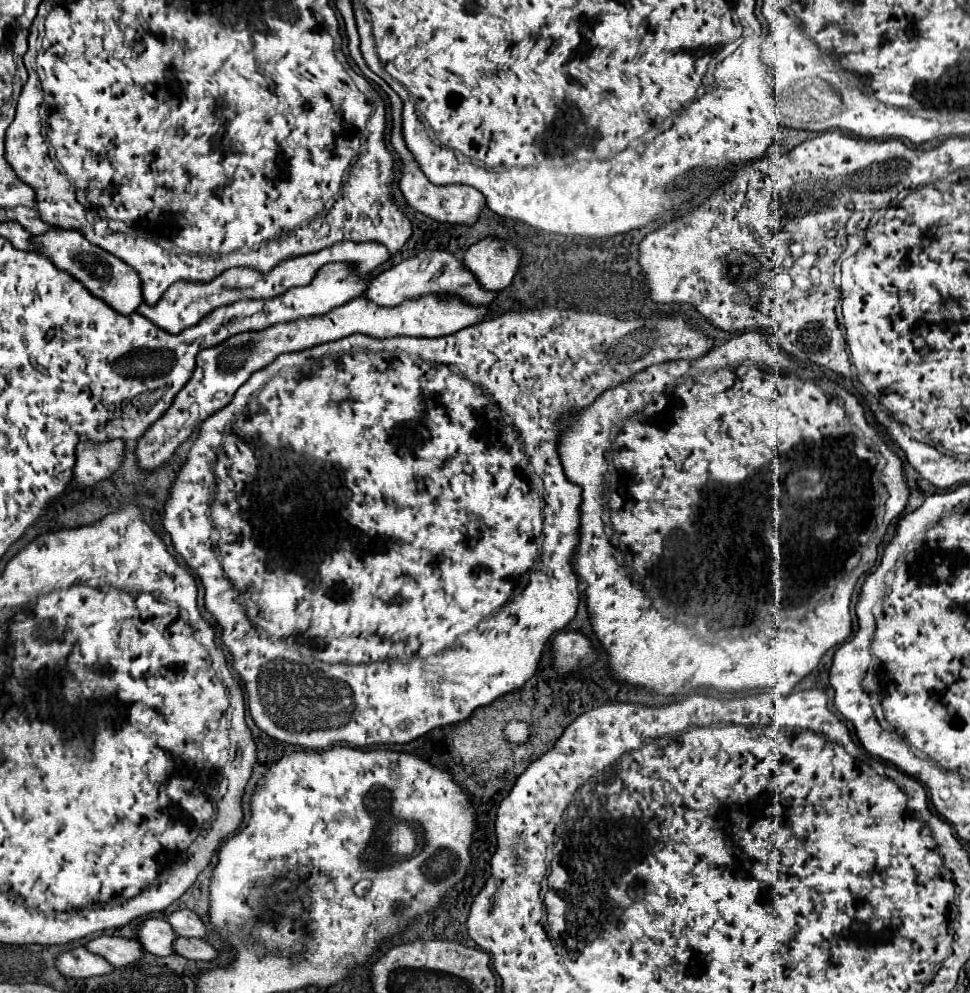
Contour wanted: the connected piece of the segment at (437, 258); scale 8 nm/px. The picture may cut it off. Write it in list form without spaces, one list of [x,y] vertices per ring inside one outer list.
[[[423,250],[399,262],[397,266],[381,272],[365,292],[365,296],[379,306],[397,306],[407,298],[425,294],[455,294],[469,304],[491,304],[497,298],[497,292],[483,290],[479,282],[475,282],[475,276],[467,268],[463,268],[461,260],[455,260],[455,256],[447,250]]]

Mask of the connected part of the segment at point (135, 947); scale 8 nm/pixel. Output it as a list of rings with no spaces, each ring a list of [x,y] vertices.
[[[99,936],[95,940],[87,942],[87,950],[93,950],[95,954],[103,956],[109,964],[115,968],[137,964],[143,958],[143,946],[135,938],[121,938],[121,936]]]

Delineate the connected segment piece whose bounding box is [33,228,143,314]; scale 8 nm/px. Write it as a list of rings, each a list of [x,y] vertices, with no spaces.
[[[57,228],[57,230],[49,230],[47,234],[35,236],[33,240],[37,244],[41,244],[39,252],[47,254],[59,270],[67,270],[93,296],[105,300],[119,314],[131,314],[143,304],[143,292],[141,292],[139,274],[131,266],[127,266],[123,260],[119,260],[117,256],[113,256],[113,254],[105,252],[103,248],[99,248],[99,246],[91,244],[89,240],[85,240],[83,234],[79,234],[77,230]]]

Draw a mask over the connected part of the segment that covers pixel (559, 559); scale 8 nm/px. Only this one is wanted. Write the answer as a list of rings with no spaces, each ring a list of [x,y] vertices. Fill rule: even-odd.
[[[543,306],[543,308],[535,308],[535,310],[521,310],[521,312],[505,312],[505,314],[501,314],[501,316],[495,316],[495,318],[489,318],[489,320],[483,320],[483,322],[479,322],[479,324],[475,324],[475,326],[469,326],[469,328],[463,328],[463,330],[459,330],[459,332],[455,332],[455,334],[449,334],[449,336],[441,336],[441,338],[411,338],[411,336],[399,336],[399,338],[383,338],[383,340],[379,340],[379,338],[369,338],[369,336],[363,336],[363,334],[353,334],[353,336],[347,336],[347,338],[343,338],[343,340],[337,340],[337,342],[329,342],[329,344],[321,344],[321,346],[317,346],[317,348],[311,348],[311,350],[303,350],[303,352],[295,352],[295,354],[283,354],[283,356],[279,356],[279,358],[277,358],[277,360],[275,360],[275,362],[273,362],[273,364],[271,364],[271,366],[267,366],[267,368],[263,368],[263,370],[259,370],[259,372],[257,372],[257,374],[253,374],[253,376],[251,376],[251,378],[249,378],[249,382],[247,382],[247,384],[245,384],[245,386],[243,386],[243,388],[241,388],[241,390],[239,390],[239,392],[237,392],[237,394],[235,394],[235,400],[233,400],[233,402],[231,402],[231,404],[227,404],[227,408],[223,408],[223,410],[219,410],[219,412],[215,412],[215,414],[213,414],[213,416],[211,416],[211,418],[207,418],[207,420],[203,420],[203,422],[201,422],[201,426],[199,426],[199,436],[197,436],[197,440],[195,440],[195,442],[193,442],[193,448],[191,448],[191,450],[189,450],[189,454],[187,454],[187,462],[185,462],[185,464],[183,464],[183,466],[181,466],[181,470],[179,470],[179,474],[177,474],[177,478],[175,478],[175,482],[173,482],[173,484],[171,484],[171,488],[169,488],[169,494],[167,494],[167,500],[165,500],[165,510],[163,510],[163,528],[165,528],[165,530],[167,530],[167,532],[169,532],[169,536],[171,536],[171,542],[173,542],[173,546],[175,546],[175,550],[177,550],[177,552],[179,552],[179,554],[181,554],[181,556],[183,556],[183,558],[185,558],[185,562],[187,562],[187,564],[189,564],[189,569],[190,569],[190,570],[191,570],[191,572],[193,572],[193,573],[194,573],[194,574],[195,574],[195,575],[197,575],[197,577],[198,577],[198,578],[201,578],[201,582],[203,582],[203,586],[205,586],[205,606],[207,606],[207,610],[209,610],[209,612],[211,612],[211,616],[213,616],[213,618],[215,618],[215,620],[217,620],[217,624],[219,624],[219,626],[221,626],[221,628],[223,628],[223,636],[221,636],[221,638],[223,638],[223,642],[225,642],[225,644],[227,644],[227,646],[229,646],[229,650],[231,650],[231,654],[233,654],[233,660],[235,660],[235,662],[233,662],[233,668],[235,668],[235,670],[237,670],[237,674],[239,674],[239,676],[241,676],[241,682],[243,682],[243,686],[245,686],[245,692],[247,692],[247,704],[249,704],[249,712],[251,712],[251,716],[253,716],[253,720],[255,720],[255,724],[257,724],[257,726],[259,726],[259,728],[261,728],[261,730],[263,730],[263,732],[265,732],[265,734],[267,734],[267,736],[271,736],[271,738],[275,738],[275,740],[279,740],[279,742],[285,742],[285,744],[293,744],[293,746],[301,746],[301,748],[307,748],[307,750],[327,750],[327,748],[331,748],[331,746],[337,746],[337,744],[347,744],[347,746],[353,746],[353,748],[371,748],[371,746],[391,746],[391,744],[407,744],[407,742],[411,742],[411,740],[415,740],[415,738],[421,738],[421,736],[423,736],[423,734],[427,734],[427,732],[429,732],[429,730],[433,730],[433,728],[439,728],[439,726],[447,726],[447,724],[453,724],[453,722],[461,722],[461,720],[465,720],[465,718],[467,718],[467,716],[471,716],[471,712],[473,712],[473,710],[475,710],[475,708],[479,708],[479,706],[487,706],[487,704],[489,704],[489,702],[493,702],[493,700],[497,700],[497,698],[501,698],[501,696],[505,696],[505,694],[511,694],[511,692],[515,692],[515,690],[519,690],[519,688],[523,688],[523,686],[525,686],[525,682],[527,682],[527,680],[529,680],[529,678],[533,678],[533,676],[535,676],[535,674],[537,674],[537,670],[539,670],[539,662],[541,662],[541,658],[543,658],[543,650],[545,650],[545,644],[547,644],[547,642],[549,642],[549,638],[551,638],[551,636],[555,636],[555,634],[559,634],[559,632],[561,632],[561,630],[565,630],[565,626],[567,626],[567,624],[569,624],[569,622],[571,622],[571,620],[573,620],[573,618],[575,618],[575,610],[577,610],[577,604],[579,604],[579,588],[577,588],[577,576],[575,576],[575,574],[573,574],[573,568],[571,568],[571,556],[573,556],[573,550],[575,550],[575,546],[577,546],[577,542],[579,542],[579,534],[577,534],[577,530],[579,530],[579,504],[581,504],[581,488],[579,488],[579,486],[575,486],[575,484],[571,484],[571,482],[569,482],[569,480],[567,480],[567,478],[565,478],[565,474],[563,474],[563,466],[561,466],[561,460],[559,460],[559,454],[557,454],[557,446],[555,446],[555,442],[557,442],[557,434],[559,434],[559,426],[557,426],[557,420],[559,420],[559,418],[561,418],[561,416],[571,416],[571,414],[575,414],[575,412],[578,412],[578,410],[579,410],[579,408],[585,408],[585,406],[589,406],[589,404],[591,404],[591,402],[593,402],[593,400],[595,400],[595,398],[597,398],[597,396],[599,396],[599,394],[601,394],[601,392],[605,392],[605,390],[607,390],[607,388],[611,388],[611,386],[617,386],[617,384],[621,384],[621,382],[625,382],[625,380],[629,380],[629,378],[631,378],[631,376],[633,376],[633,374],[635,374],[635,372],[641,372],[641,370],[643,370],[643,368],[647,368],[647,366],[653,366],[653,364],[659,364],[659,362],[669,362],[669,360],[681,360],[681,358],[685,358],[685,360],[695,360],[695,358],[699,358],[699,356],[703,356],[703,354],[705,354],[705,352],[707,352],[707,350],[711,350],[711,348],[713,348],[713,338],[711,338],[711,336],[709,336],[709,334],[707,334],[707,332],[703,332],[703,330],[699,330],[699,328],[695,328],[695,326],[693,326],[693,320],[691,320],[691,318],[689,318],[689,316],[687,316],[687,314],[685,314],[685,312],[675,312],[675,314],[669,314],[669,316],[661,316],[661,318],[659,318],[659,316],[651,316],[651,318],[629,318],[629,320],[621,320],[621,318],[615,318],[615,316],[605,316],[605,314],[597,314],[597,312],[579,312],[579,310],[571,310],[571,308],[553,308],[553,306]],[[501,412],[502,412],[502,414],[507,414],[507,416],[509,416],[509,420],[511,420],[511,424],[513,424],[513,426],[515,426],[515,428],[505,428],[505,426],[503,426],[503,418],[501,418]],[[529,464],[533,464],[533,468],[535,468],[535,472],[537,472],[537,474],[539,474],[539,476],[541,476],[541,480],[543,480],[543,488],[545,488],[545,492],[543,492],[543,497],[542,497],[542,498],[539,498],[539,497],[538,497],[538,495],[537,495],[537,493],[536,493],[536,491],[535,491],[535,488],[533,488],[533,482],[531,482],[531,476],[529,476]],[[213,530],[215,530],[215,532],[217,532],[217,536],[215,536],[215,540],[211,540],[211,534],[213,534]],[[540,534],[541,534],[541,536],[540,536],[540,537],[541,537],[541,539],[542,539],[542,540],[543,540],[543,543],[538,543],[538,550],[539,550],[539,556],[538,556],[538,558],[537,558],[537,537],[538,537],[538,536],[539,536],[539,535],[540,535]],[[540,554],[541,554],[541,566],[539,566],[539,570],[537,570],[537,572],[533,572],[533,574],[531,574],[531,580],[529,580],[529,581],[527,581],[527,582],[526,582],[526,583],[525,583],[525,587],[524,587],[524,588],[525,588],[525,590],[523,590],[523,592],[521,592],[521,594],[519,594],[519,596],[515,596],[515,595],[518,595],[518,594],[513,594],[513,590],[515,590],[515,586],[517,586],[517,583],[518,583],[518,582],[520,582],[520,580],[521,580],[521,578],[522,578],[522,577],[521,577],[521,576],[523,576],[523,574],[524,574],[524,575],[527,575],[527,574],[529,574],[529,570],[531,570],[531,568],[533,568],[533,562],[535,562],[535,560],[536,560],[536,561],[538,561],[538,560],[539,560],[539,559],[540,559]],[[293,648],[295,648],[295,650],[297,650],[297,652],[309,652],[309,658],[313,658],[313,660],[311,660],[311,662],[307,662],[307,654],[301,654],[301,658],[303,658],[303,662],[299,662],[299,654],[295,654],[295,650],[293,650]],[[415,654],[417,654],[417,656],[421,656],[421,658],[413,658],[413,660],[411,660],[411,662],[393,662],[393,664],[391,664],[391,660],[387,660],[387,658],[411,658],[411,656],[415,656]]]

